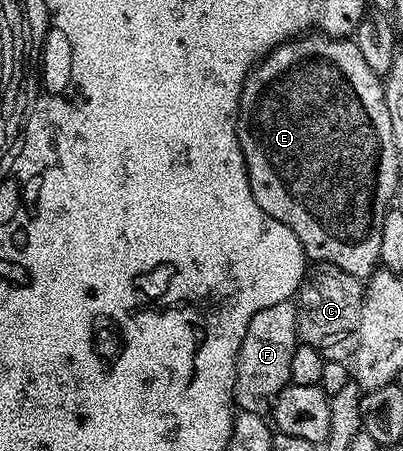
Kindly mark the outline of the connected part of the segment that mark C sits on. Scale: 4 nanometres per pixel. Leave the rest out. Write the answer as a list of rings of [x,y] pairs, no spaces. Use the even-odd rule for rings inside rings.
[[[321,264],[317,269],[320,269],[317,273],[309,272],[305,276],[294,301],[296,335],[303,344],[320,350],[325,361],[347,362],[356,352],[364,285],[361,278],[342,271],[342,267]]]

